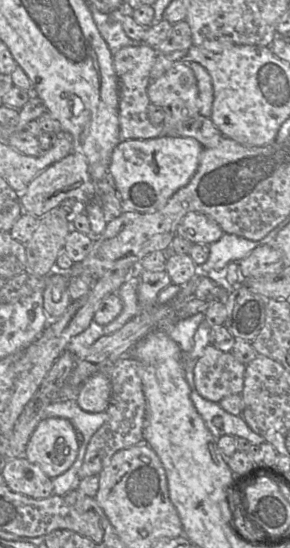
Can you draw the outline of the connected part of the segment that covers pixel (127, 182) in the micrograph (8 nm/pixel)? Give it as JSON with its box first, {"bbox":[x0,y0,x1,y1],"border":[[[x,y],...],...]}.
{"bbox":[109,136,204,213],"border":[[[160,136],[121,141],[113,150],[109,171],[124,211],[155,213],[171,196],[189,183],[204,147],[191,137]]]}

